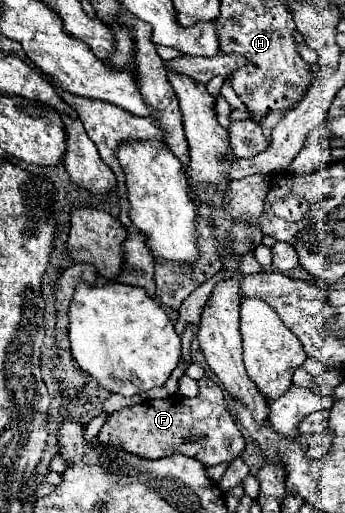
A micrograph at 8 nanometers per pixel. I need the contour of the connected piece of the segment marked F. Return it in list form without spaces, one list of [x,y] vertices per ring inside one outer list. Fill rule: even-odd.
[[[201,378],[199,394],[195,398],[183,398],[173,394],[165,400],[147,400],[131,408],[113,412],[97,440],[101,446],[117,446],[125,452],[133,452],[141,458],[165,458],[171,454],[183,454],[199,460],[203,466],[215,466],[239,458],[245,448],[245,440],[235,426],[235,420],[227,408],[225,394],[211,378]]]

